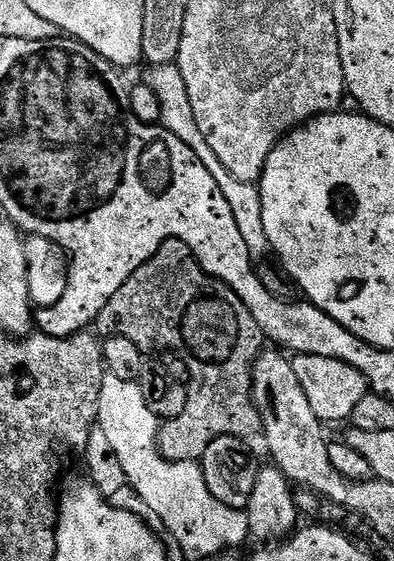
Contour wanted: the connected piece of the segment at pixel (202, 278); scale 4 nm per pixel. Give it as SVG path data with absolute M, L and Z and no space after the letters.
M167 241L158 251L102 307L94 326L101 338L121 337L130 339L146 355L175 355L181 357L188 368L186 384L188 398L186 411L160 426L160 438L156 446L166 459L171 461L199 462L206 447L219 436L234 436L251 439L261 432L260 416L252 398L252 364L266 345L264 332L254 323L254 315L246 311L242 299L230 291L223 281L214 279L200 270L200 264L192 257L190 247L181 241Z

